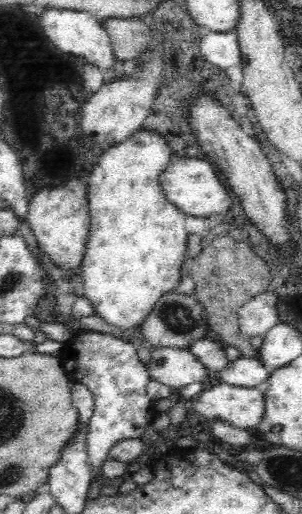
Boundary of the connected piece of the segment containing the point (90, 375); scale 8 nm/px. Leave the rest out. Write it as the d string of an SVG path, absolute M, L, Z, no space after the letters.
M82 331L72 335L72 338L62 343L59 358L64 371L71 382L80 382L93 396L93 411L86 430L86 462L92 470L92 480L89 482L87 498L101 498L104 494L102 483L102 464L108 459L114 444L126 439L140 439L148 432L154 418L153 400L146 392L149 381L148 371L137 354L132 342L115 338L109 333Z

